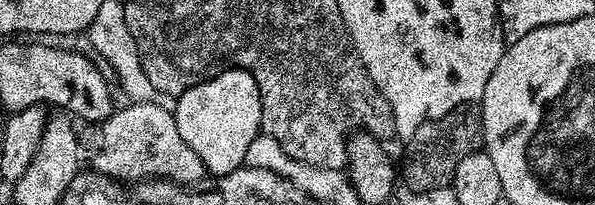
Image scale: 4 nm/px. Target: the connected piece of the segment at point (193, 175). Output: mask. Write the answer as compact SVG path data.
M126 103L126 106L115 108L114 114L106 121L101 122L102 146L94 157L93 168L111 179L165 179L175 181L178 185L196 183L200 178L207 176L204 163L200 163L200 155L184 143L180 136L180 127L176 127L173 112L164 107L156 107L152 103Z

